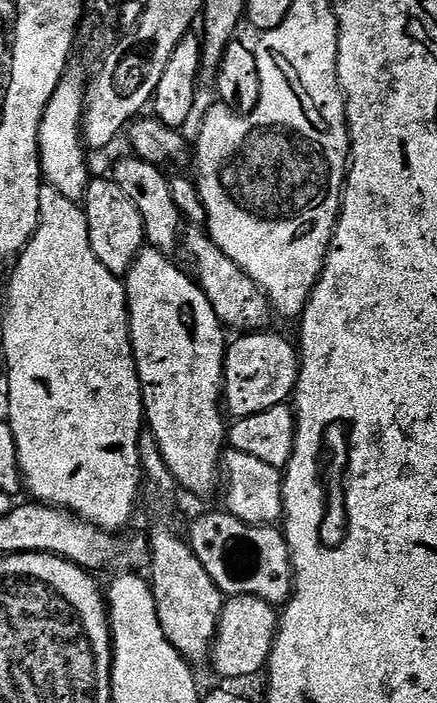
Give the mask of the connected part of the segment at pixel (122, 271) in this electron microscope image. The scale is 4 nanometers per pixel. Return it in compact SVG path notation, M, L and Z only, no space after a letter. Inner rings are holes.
M111 178L104 180L89 179L88 189L84 191L84 199L82 207L88 223L88 238L90 246L94 250L94 254L98 258L98 262L102 262L102 266L106 266L106 270L110 270L110 274L118 277L125 277L136 256L145 247L144 239L144 223L140 211L134 202L130 202L130 198L126 198L126 193L122 190L122 186L118 186Z

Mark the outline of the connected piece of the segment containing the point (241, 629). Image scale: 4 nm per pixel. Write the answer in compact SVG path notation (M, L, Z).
M229 596L216 618L216 636L210 645L212 668L224 680L263 673L276 637L278 612L260 596Z

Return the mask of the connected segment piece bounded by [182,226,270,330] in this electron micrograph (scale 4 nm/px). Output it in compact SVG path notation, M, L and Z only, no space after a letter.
M188 226L183 229L182 252L183 248L185 258L192 260L191 275L206 294L214 314L225 329L260 330L267 325L264 323L268 320L270 305L264 293L242 269L230 258L226 258L226 254L222 254L222 250L218 250L218 246L203 227Z

